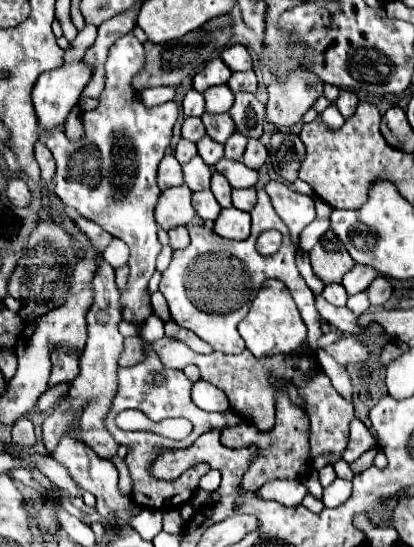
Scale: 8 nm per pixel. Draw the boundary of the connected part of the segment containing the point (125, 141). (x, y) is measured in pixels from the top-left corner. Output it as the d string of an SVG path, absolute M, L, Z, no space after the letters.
M128 32L122 36L114 46L110 48L108 62L106 62L106 88L100 96L100 106L96 112L84 112L84 138L78 142L68 142L66 134L56 128L48 132L46 146L54 154L56 160L56 196L68 206L74 208L80 216L88 218L90 222L98 222L108 234L124 240L130 246L130 280L128 290L122 292L122 304L124 304L124 320L130 322L142 322L144 318L152 316L150 310L150 294L148 294L148 280L156 270L156 256L160 254L162 246L156 238L156 220L154 220L154 206L160 196L160 188L156 184L156 170L164 156L164 150L170 146L172 128L178 118L178 106L176 102L166 102L156 108L146 108L138 96L136 90L132 90L132 78L142 70L144 66L144 46L134 36L134 32Z

